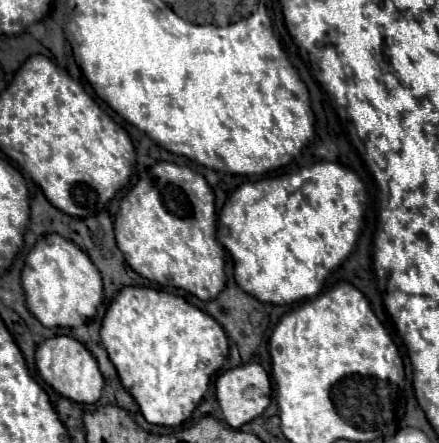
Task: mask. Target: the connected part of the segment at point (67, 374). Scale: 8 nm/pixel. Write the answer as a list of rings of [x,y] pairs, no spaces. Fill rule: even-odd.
[[[60,335],[60,337],[46,339],[42,345],[38,345],[36,367],[38,367],[38,373],[42,375],[42,379],[50,387],[54,387],[60,395],[64,395],[76,403],[96,403],[102,395],[104,377],[98,369],[98,363],[94,361],[92,353],[72,337]]]

